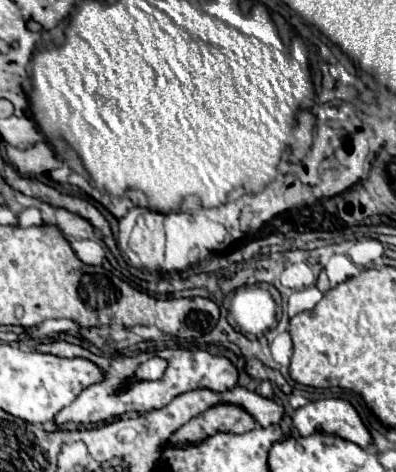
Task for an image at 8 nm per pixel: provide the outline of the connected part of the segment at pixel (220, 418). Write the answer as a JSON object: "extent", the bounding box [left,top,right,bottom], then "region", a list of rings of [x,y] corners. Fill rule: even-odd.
{"extent":[168,406,256,448],"region":[[[212,406],[182,428],[178,428],[168,444],[174,444],[174,448],[180,448],[182,444],[200,444],[206,440],[206,436],[212,436],[214,432],[230,432],[230,434],[242,434],[256,428],[254,418],[244,412],[238,406]]]}

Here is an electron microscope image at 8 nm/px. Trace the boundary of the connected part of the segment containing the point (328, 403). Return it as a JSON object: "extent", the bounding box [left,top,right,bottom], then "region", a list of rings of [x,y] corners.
{"extent":[292,398,372,448],"region":[[[342,398],[316,400],[296,408],[296,412],[292,414],[292,426],[296,428],[298,436],[326,432],[330,436],[340,436],[344,440],[350,440],[360,448],[372,444],[372,438],[366,426],[362,424],[360,416],[352,408],[352,404]]]}

